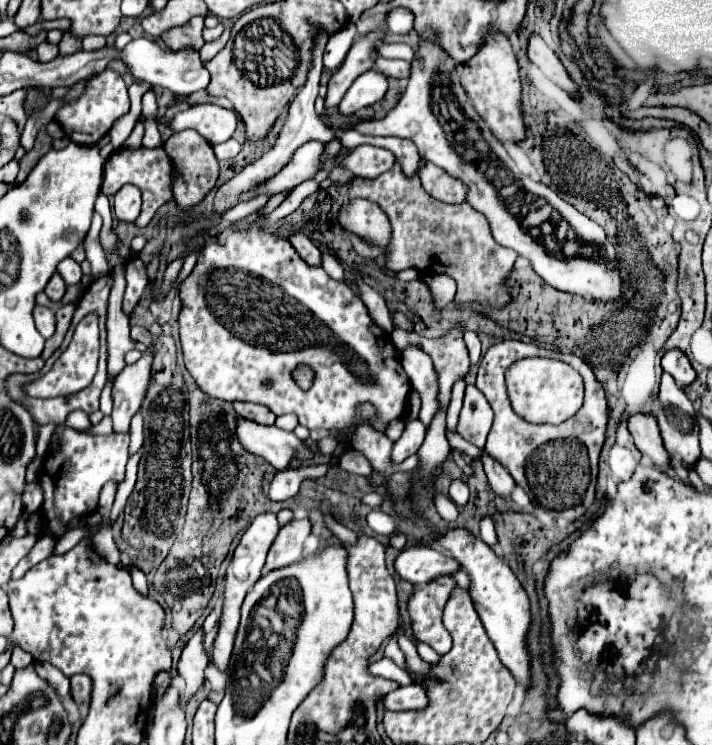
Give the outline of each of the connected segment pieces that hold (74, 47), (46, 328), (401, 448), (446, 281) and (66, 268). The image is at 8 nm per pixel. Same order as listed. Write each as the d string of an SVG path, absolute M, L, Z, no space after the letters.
M68 32L62 37L62 42L59 43L59 55L69 55L82 49L82 41L73 37Z
M34 307L34 321L36 321L36 329L38 329L38 333L44 337L44 339L48 339L52 333L54 333L54 329L56 329L56 319L54 319L54 313L48 309L48 307Z
M420 419L408 421L406 427L404 427L402 437L394 443L390 461L392 461L394 465L398 465L398 463L402 463L406 457L414 455L414 453L420 449L424 437L426 437L426 427L422 425L422 421L420 421Z
M424 275L424 281L432 291L436 311L442 311L444 307L448 307L454 301L456 283L448 275Z
M66 257L66 259L58 265L58 273L60 273L60 277L64 279L66 285L76 285L76 283L80 283L80 277L82 277L80 265L78 265L74 259L70 259L70 257Z

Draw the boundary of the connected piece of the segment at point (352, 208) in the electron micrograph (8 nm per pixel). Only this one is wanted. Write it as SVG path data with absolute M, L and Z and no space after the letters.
M352 199L340 211L340 225L372 245L386 247L390 241L390 223L382 209L366 199Z

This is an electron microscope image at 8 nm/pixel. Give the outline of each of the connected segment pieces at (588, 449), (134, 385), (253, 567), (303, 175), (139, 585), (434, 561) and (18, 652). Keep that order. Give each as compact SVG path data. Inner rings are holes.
M502 341L498 345L492 345L486 355L480 359L478 365L478 379L476 387L484 393L490 407L494 409L494 425L490 429L486 451L498 459L508 473L514 477L518 485L542 507L550 509L554 517L564 517L566 521L578 519L586 507L594 503L594 487L596 487L596 475L598 475L598 455L604 443L606 433L606 421L608 421L608 405L604 397L604 389L592 369L576 355L572 353L560 353L558 349L544 349L534 343L524 341ZM524 357L550 357L560 359L568 365L572 365L582 377L584 377L584 405L578 409L574 417L568 421L556 425L556 427L542 427L532 425L518 417L508 401L506 395L506 383L504 383L504 371L518 359Z
M146 351L136 363L126 365L112 385L112 429L114 433L128 433L130 419L140 409L152 373L152 355Z
M262 513L258 515L252 525L248 527L248 531L242 535L240 545L234 551L234 557L226 569L226 585L224 585L224 597L222 597L222 615L220 615L220 625L218 625L218 635L214 639L214 649L212 649L212 663L220 669L226 671L228 669L228 661L232 655L232 647L234 647L234 639L236 639L236 629L240 623L240 605L248 593L248 589L260 579L260 571L264 567L266 555L270 545L274 543L276 535L280 531L280 525L276 521L274 513Z
M308 141L308 143L300 145L292 153L290 161L280 169L280 173L272 175L270 179L252 187L250 191L244 191L238 199L238 203L246 203L258 195L266 195L266 197L274 197L278 193L290 195L300 183L314 179L324 169L324 165L322 165L324 153L326 153L326 143L322 143L322 141Z
M132 565L130 567L130 575L132 575L132 579L134 579L134 587L138 589L138 591L142 591L142 593L146 593L148 591L148 585L146 585L146 575L136 567L136 565Z
M422 545L408 547L394 559L396 573L414 585L426 585L440 575L452 575L458 567L452 557Z
M15 646L10 663L16 668L24 668L28 665L34 665L36 660L30 655L30 653L22 650L19 646Z

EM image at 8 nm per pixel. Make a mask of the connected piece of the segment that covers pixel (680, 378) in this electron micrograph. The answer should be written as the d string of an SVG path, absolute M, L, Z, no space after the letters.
M670 349L662 355L662 369L674 377L678 385L690 385L696 379L696 371L692 369L688 357L680 349Z

